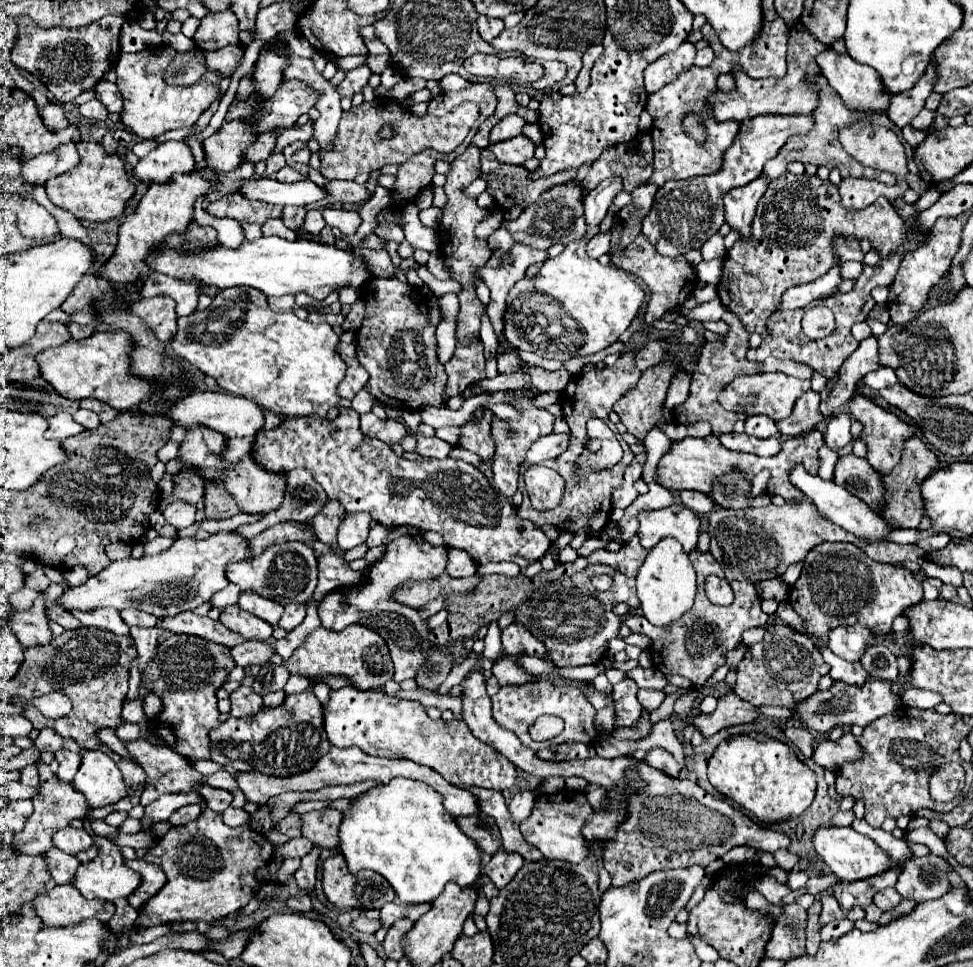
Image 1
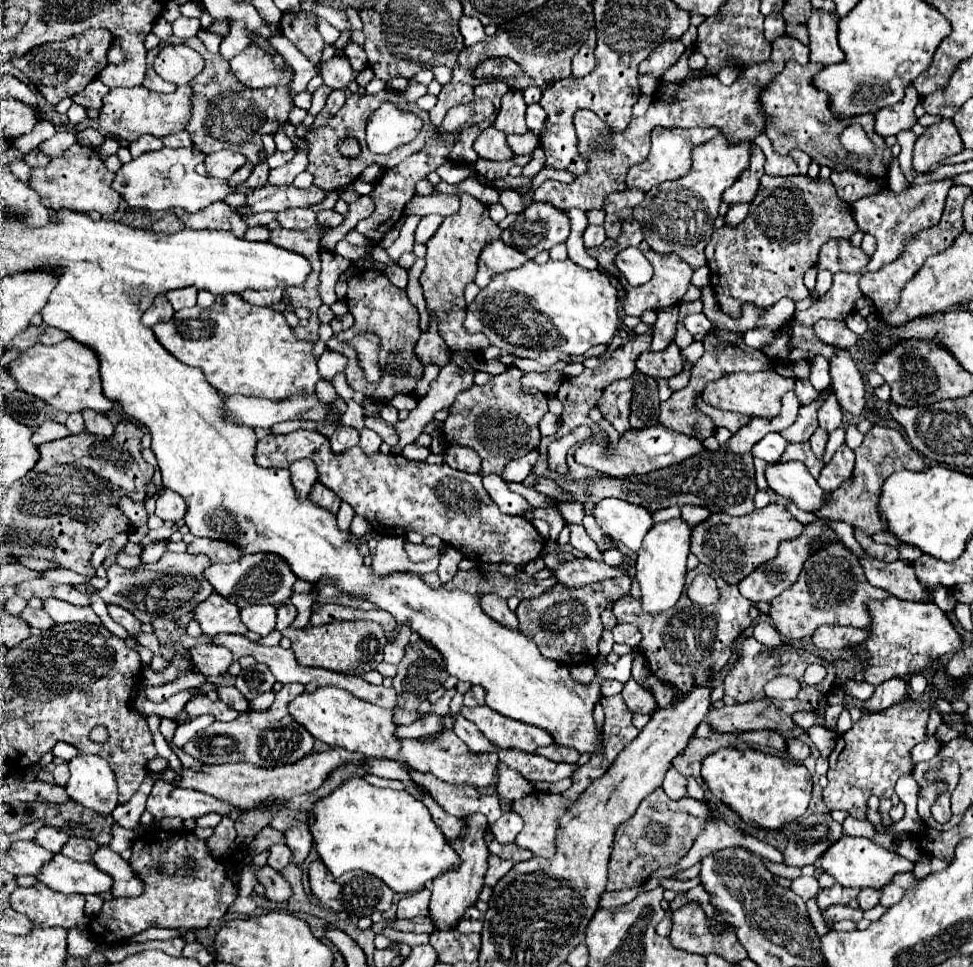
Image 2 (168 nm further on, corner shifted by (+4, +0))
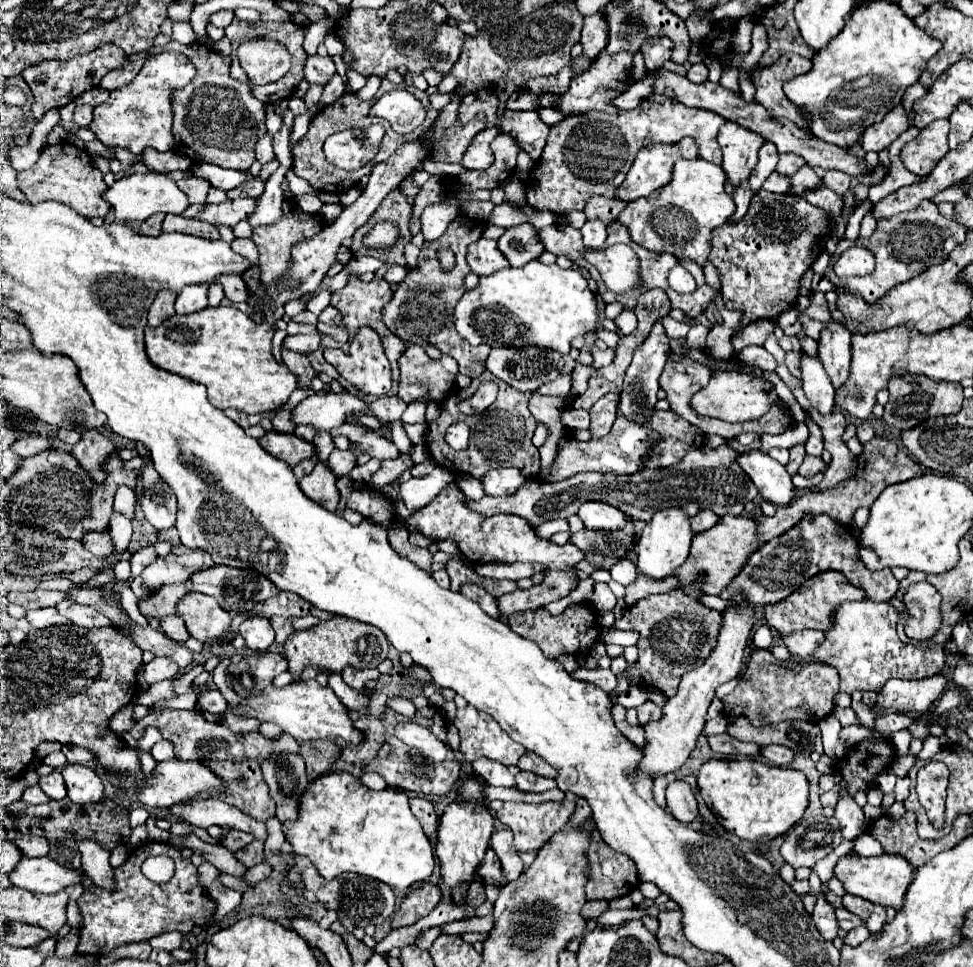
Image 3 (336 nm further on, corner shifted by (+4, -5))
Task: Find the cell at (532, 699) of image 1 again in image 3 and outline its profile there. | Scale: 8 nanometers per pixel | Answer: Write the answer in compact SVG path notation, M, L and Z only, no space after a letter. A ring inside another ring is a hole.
M474 706L458 708L454 726L458 728L460 752L466 762L490 758L504 766L512 766L526 752L500 728L492 716L476 710Z

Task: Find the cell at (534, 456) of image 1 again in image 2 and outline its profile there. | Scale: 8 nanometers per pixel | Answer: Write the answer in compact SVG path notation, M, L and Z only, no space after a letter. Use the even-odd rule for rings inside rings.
M532 449L528 451L524 457L518 457L514 461L510 461L506 467L504 467L504 473L502 473L502 479L504 481L524 481L530 473L530 469L534 467L534 463L538 461L540 457L540 449Z

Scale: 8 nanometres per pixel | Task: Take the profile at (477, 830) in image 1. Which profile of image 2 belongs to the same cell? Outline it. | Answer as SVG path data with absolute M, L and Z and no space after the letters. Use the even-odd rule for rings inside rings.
M424 793L420 799L422 799L422 803L428 807L428 811L432 813L434 821L440 825L442 833L444 833L450 841L458 839L460 833L466 829L466 823L464 823L460 817L452 817L452 815L448 815L448 813L444 813L444 809L434 801L434 797L432 797L430 793Z

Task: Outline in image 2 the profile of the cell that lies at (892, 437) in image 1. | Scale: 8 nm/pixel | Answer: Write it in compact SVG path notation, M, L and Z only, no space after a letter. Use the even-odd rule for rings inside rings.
M836 349L836 357L830 361L830 377L834 395L844 411L850 415L862 415L866 409L866 387L864 377L848 351Z

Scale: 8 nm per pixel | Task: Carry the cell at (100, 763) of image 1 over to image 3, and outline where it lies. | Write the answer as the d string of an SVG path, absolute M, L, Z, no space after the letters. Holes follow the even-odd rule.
M70 764L62 768L62 776L66 782L66 796L76 804L88 804L88 802L100 802L104 796L104 786L100 776L80 764Z

